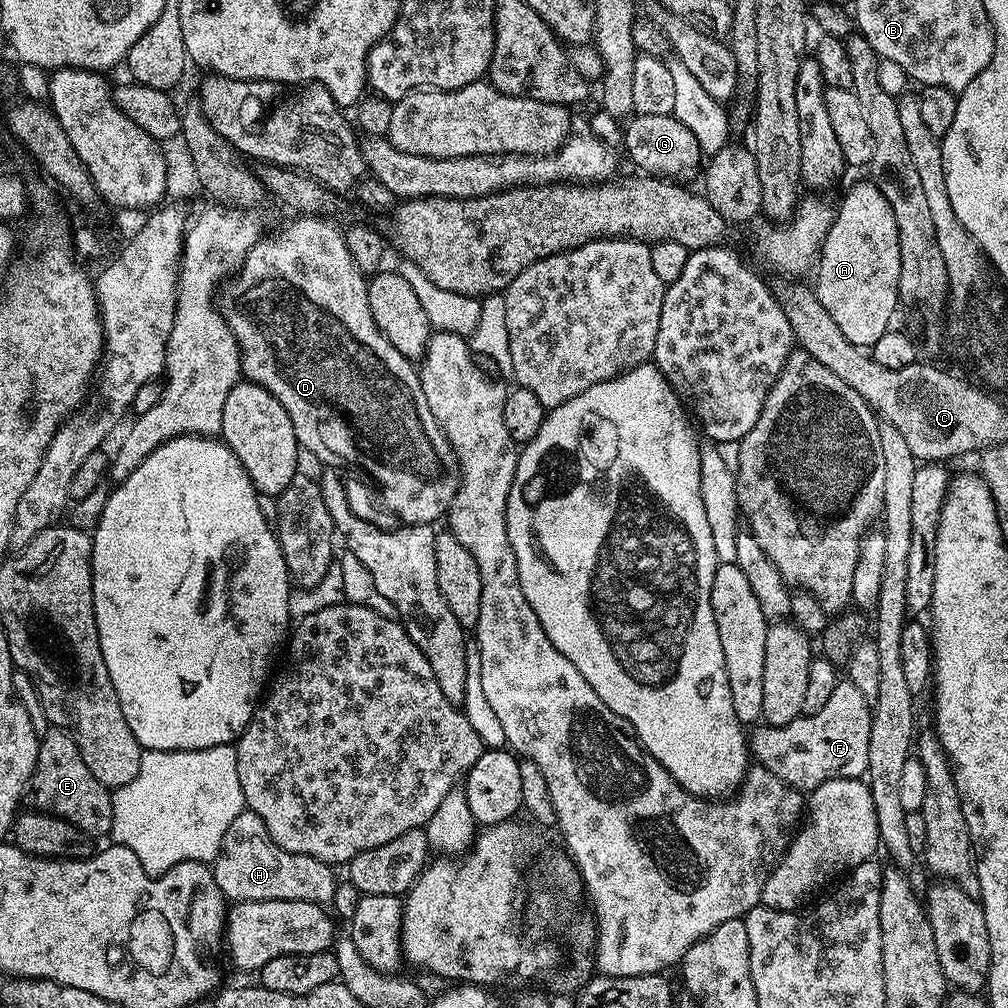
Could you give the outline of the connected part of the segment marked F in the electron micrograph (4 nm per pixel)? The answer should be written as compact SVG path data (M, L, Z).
M846 678L837 679L834 694L830 694L826 706L822 706L818 714L813 716L801 714L797 720L784 728L757 727L755 729L757 732L751 733L750 736L751 759L759 767L770 770L770 774L782 778L782 782L801 790L813 790L830 779L861 779L868 770L871 716L870 702L858 690L858 686L854 686Z

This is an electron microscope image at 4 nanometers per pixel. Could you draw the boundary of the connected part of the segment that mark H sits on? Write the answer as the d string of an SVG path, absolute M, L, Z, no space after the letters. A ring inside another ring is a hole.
M247 810L240 812L234 822L230 822L230 830L222 838L220 853L211 865L214 878L218 882L218 890L222 890L225 898L232 902L246 900L301 900L314 902L324 906L334 898L338 877L335 876L333 865L322 862L318 858L310 858L306 854L294 854L290 850L282 850L274 838L266 830L262 818Z

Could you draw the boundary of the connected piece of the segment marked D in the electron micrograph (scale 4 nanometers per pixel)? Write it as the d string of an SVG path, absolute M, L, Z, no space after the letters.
M300 214L292 218L296 220L282 225L273 236L261 235L260 241L249 250L234 275L223 281L218 292L218 307L221 316L228 324L228 329L232 331L240 347L240 370L243 379L262 386L267 392L274 394L274 398L278 398L278 402L282 402L282 410L286 410L286 414L290 414L290 422L294 426L297 445L307 455L309 452L310 455L317 456L324 463L324 466L331 466L336 470L357 468L357 473L363 474L375 485L383 507L397 521L403 522L405 525L435 525L436 519L439 516L441 519L452 507L454 498L460 489L462 477L460 464L456 461L456 451L452 449L452 443L446 438L446 434L440 428L434 414L430 414L426 394L422 394L422 382L417 365L402 354L398 354L398 350L394 350L391 342L378 330L378 326L374 322L374 314L370 314L368 280L365 273L359 272L354 266L354 262L350 258L350 250L346 250L341 225L336 225L334 221L327 220L326 217L327 215L324 214Z

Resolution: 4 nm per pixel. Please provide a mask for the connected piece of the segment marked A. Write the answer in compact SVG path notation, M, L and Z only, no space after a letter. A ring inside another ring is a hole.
M871 179L860 180L844 196L844 201L836 208L836 218L824 243L820 248L820 259L814 269L814 291L818 302L826 309L826 314L834 318L834 323L842 334L846 334L846 342L865 350L871 350L882 338L882 334L890 331L888 324L896 312L896 304L900 298L900 247L898 246L898 222L894 222L894 210L890 210L890 202L886 202L886 194L878 190Z

